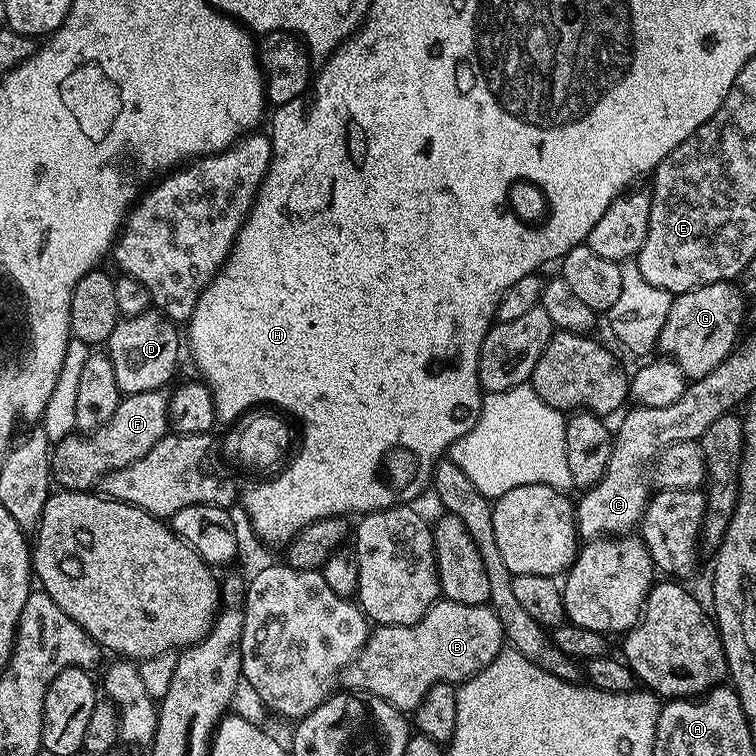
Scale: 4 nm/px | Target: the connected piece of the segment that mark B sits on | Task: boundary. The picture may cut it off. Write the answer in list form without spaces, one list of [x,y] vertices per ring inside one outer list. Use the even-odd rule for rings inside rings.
[[[447,598],[437,599],[436,603],[428,607],[421,620],[410,624],[410,634],[426,636],[420,636],[420,642],[412,644],[416,646],[414,648],[416,662],[410,662],[410,668],[406,668],[406,676],[400,678],[402,686],[380,684],[372,680],[372,685],[368,688],[371,695],[383,700],[392,696],[394,698],[392,705],[401,710],[415,710],[422,702],[422,698],[426,698],[428,691],[436,684],[455,685],[475,676],[506,644],[504,626],[497,618],[495,608],[483,604],[471,606],[459,604]]]

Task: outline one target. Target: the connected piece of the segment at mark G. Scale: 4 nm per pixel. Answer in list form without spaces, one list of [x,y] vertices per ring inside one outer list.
[[[719,280],[706,286],[698,286],[689,292],[679,293],[672,301],[672,309],[660,336],[660,344],[668,351],[665,353],[675,358],[685,377],[691,381],[701,380],[706,374],[710,374],[710,370],[717,368],[741,339],[745,293],[740,293],[736,286],[735,283]]]

